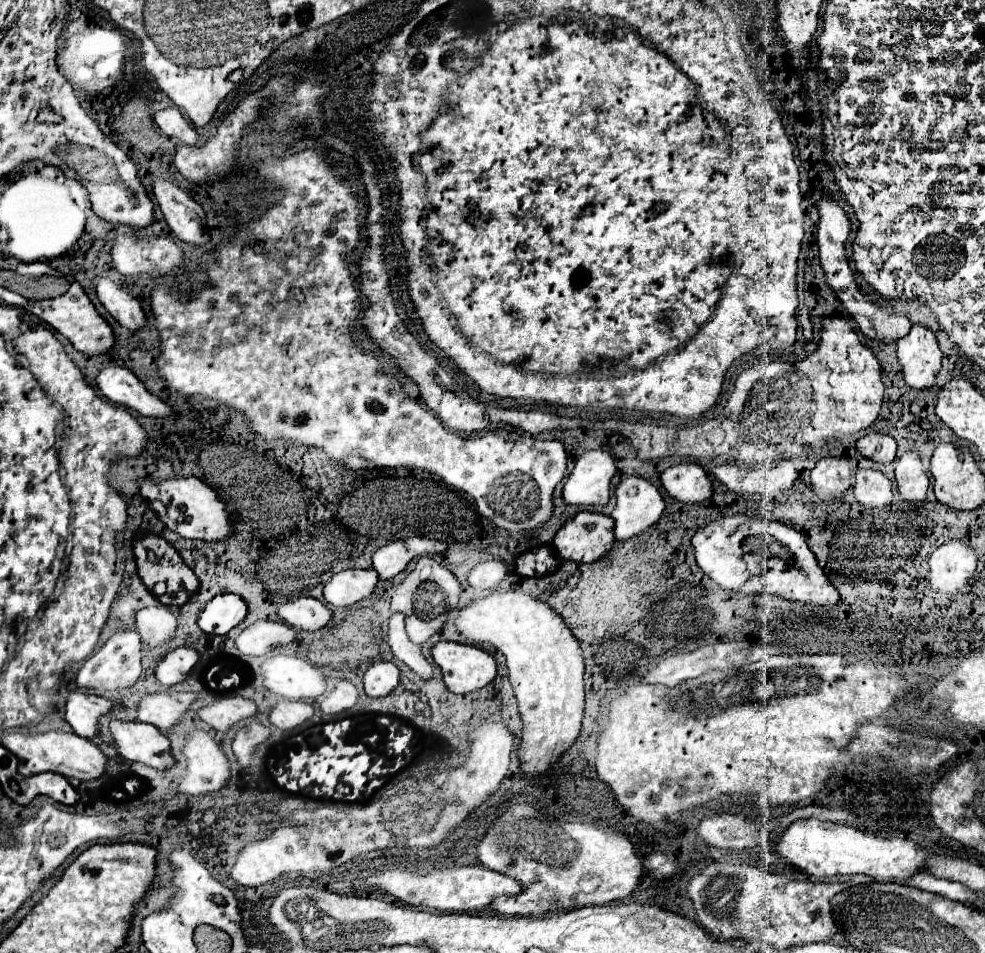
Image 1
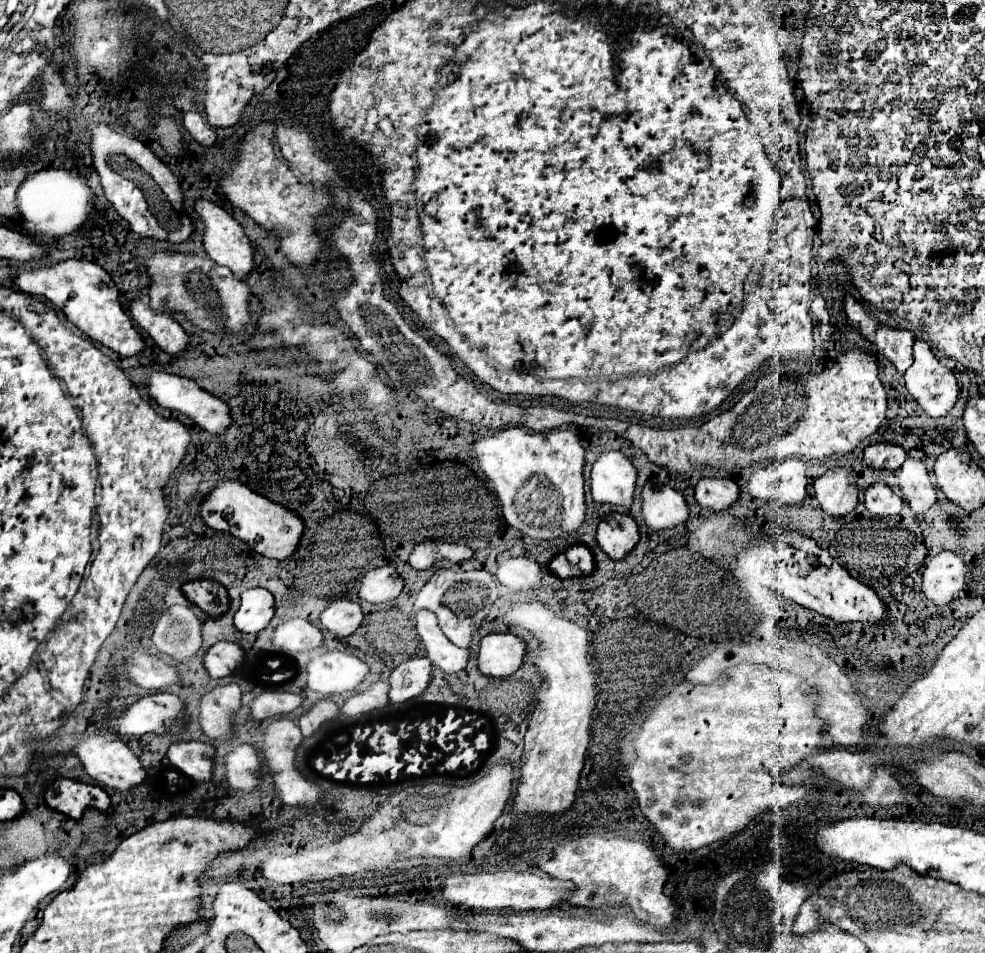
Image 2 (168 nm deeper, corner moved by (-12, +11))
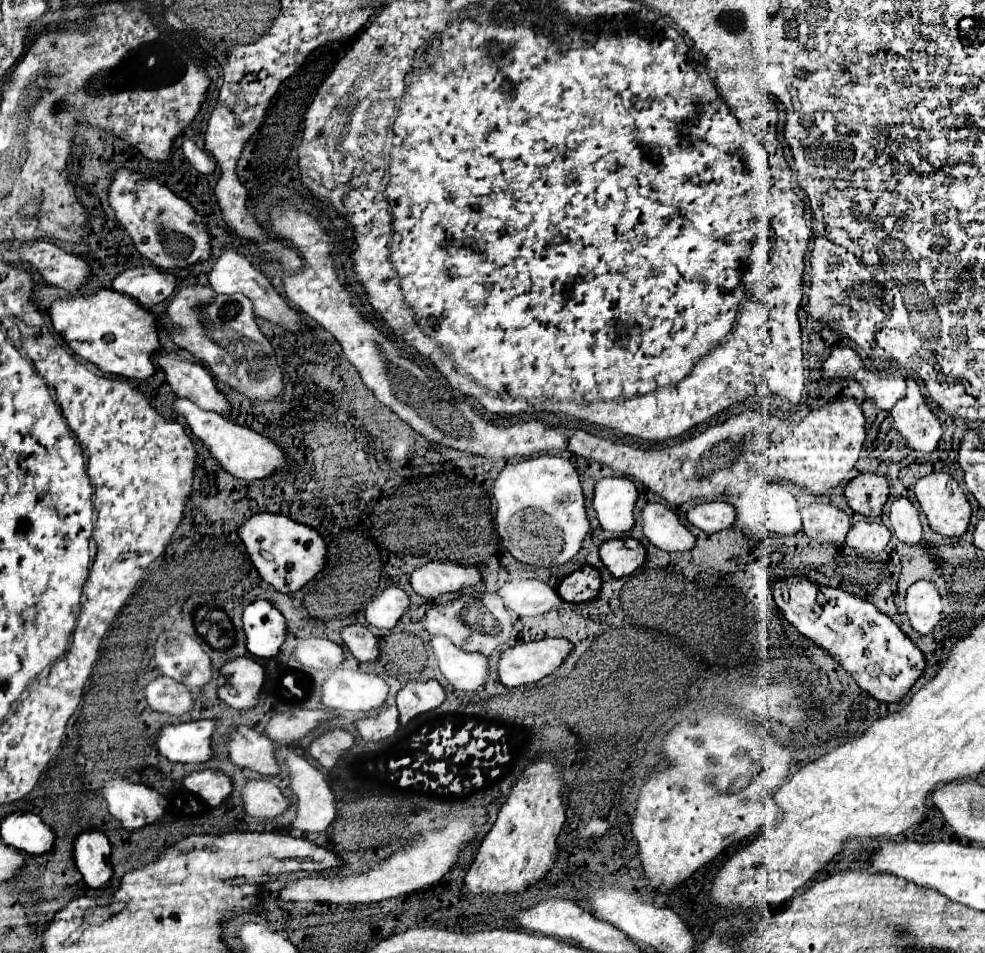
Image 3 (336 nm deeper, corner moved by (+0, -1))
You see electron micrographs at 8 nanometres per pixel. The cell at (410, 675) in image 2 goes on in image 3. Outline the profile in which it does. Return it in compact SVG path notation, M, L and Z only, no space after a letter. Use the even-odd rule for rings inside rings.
M417 681L417 683L405 685L397 693L397 707L401 713L399 723L407 725L413 717L427 713L431 709L437 709L439 705L443 705L445 697L447 697L447 691L437 681Z

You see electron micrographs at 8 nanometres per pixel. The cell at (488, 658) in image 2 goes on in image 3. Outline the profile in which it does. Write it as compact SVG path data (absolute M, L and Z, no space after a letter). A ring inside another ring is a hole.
M541 639L541 641L529 641L529 643L517 643L513 649L503 651L499 661L499 681L507 687L519 687L527 683L537 683L539 679L551 675L557 671L563 661L573 651L573 643L569 639Z

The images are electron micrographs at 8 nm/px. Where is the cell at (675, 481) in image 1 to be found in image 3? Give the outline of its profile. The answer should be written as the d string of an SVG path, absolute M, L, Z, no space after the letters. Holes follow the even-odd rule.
M711 501L691 507L687 511L687 519L705 533L717 533L723 529L731 529L735 523L735 509L725 501Z

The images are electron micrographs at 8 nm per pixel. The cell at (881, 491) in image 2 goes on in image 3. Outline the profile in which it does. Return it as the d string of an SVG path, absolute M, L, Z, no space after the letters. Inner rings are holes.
M863 519L863 521L859 521L851 527L845 543L851 549L855 549L859 557L873 559L873 557L879 557L885 551L889 539L891 539L891 533L885 525L871 523L871 521Z

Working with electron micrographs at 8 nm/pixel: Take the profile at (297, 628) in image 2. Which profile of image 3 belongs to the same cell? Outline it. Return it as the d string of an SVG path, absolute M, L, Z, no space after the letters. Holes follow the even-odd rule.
M309 637L299 641L299 647L295 649L295 659L313 669L335 669L345 661L345 653L341 645L329 639L315 639L313 647L313 637Z

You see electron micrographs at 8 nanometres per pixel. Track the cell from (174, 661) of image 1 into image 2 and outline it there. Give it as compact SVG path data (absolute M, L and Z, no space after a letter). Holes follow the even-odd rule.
M219 641L211 645L203 655L203 667L209 673L209 677L225 677L233 669L237 669L243 663L243 651L239 645L229 641Z

